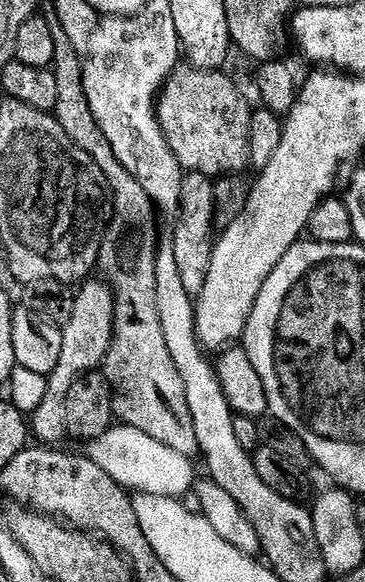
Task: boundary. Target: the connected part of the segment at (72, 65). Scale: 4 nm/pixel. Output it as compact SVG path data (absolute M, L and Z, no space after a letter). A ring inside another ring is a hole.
M48 16L51 37L55 37L55 57L51 70L55 73L55 85L59 89L59 101L55 118L59 125L99 165L105 178L108 194L111 196L111 218L108 220L105 236L101 239L101 252L97 258L100 278L108 283L113 293L113 337L109 350L105 352L103 373L109 379L113 390L113 413L124 426L139 429L155 441L163 441L167 449L193 457L198 454L195 425L191 421L191 409L187 409L187 393L183 389L183 377L171 361L167 341L159 321L159 301L155 301L155 257L159 246L157 219L159 212L153 202L119 165L119 157L111 149L107 137L99 129L87 105L87 93L83 89L83 65L75 45L63 33L59 17Z

